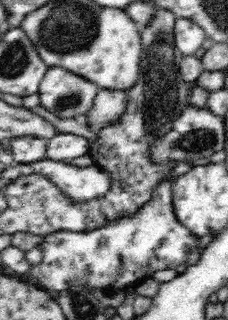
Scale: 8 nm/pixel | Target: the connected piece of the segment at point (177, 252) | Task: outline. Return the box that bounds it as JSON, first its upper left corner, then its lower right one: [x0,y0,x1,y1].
[25,181,203,295]

